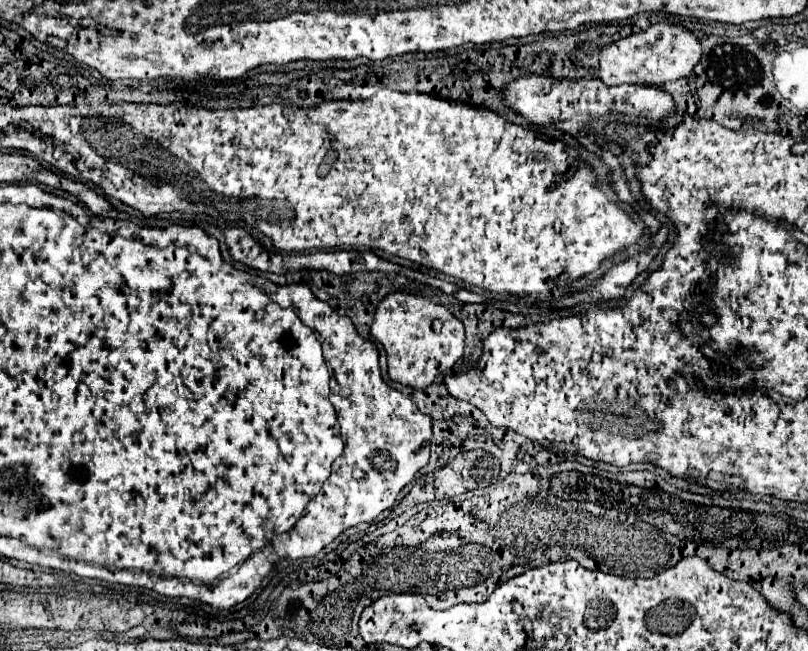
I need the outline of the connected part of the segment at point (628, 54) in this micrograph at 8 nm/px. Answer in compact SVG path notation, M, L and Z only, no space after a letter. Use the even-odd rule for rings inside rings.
M655 23L645 31L629 35L603 47L601 51L601 73L599 79L607 85L623 85L623 83L637 83L637 85L663 85L669 81L683 79L691 75L693 67L701 61L703 47L701 41L687 31L685 27L673 23Z

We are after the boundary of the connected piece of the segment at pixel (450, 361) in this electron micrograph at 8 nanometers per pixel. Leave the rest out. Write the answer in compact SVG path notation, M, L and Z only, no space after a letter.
M391 293L381 301L381 305L375 311L371 335L375 339L379 339L387 351L387 373L389 373L389 377L393 381L399 381L399 383L415 387L415 389L431 385L441 373L451 369L461 359L463 347L465 347L463 323L451 311L447 311L443 305L431 303L429 299L423 299L417 295L403 295L403 293Z

